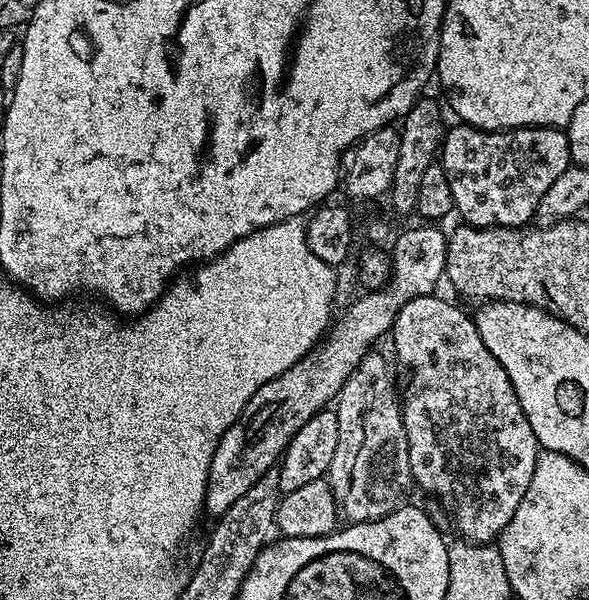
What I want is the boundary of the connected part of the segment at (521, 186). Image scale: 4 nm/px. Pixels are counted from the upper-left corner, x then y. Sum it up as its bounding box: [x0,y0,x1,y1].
[442,125,572,228]

